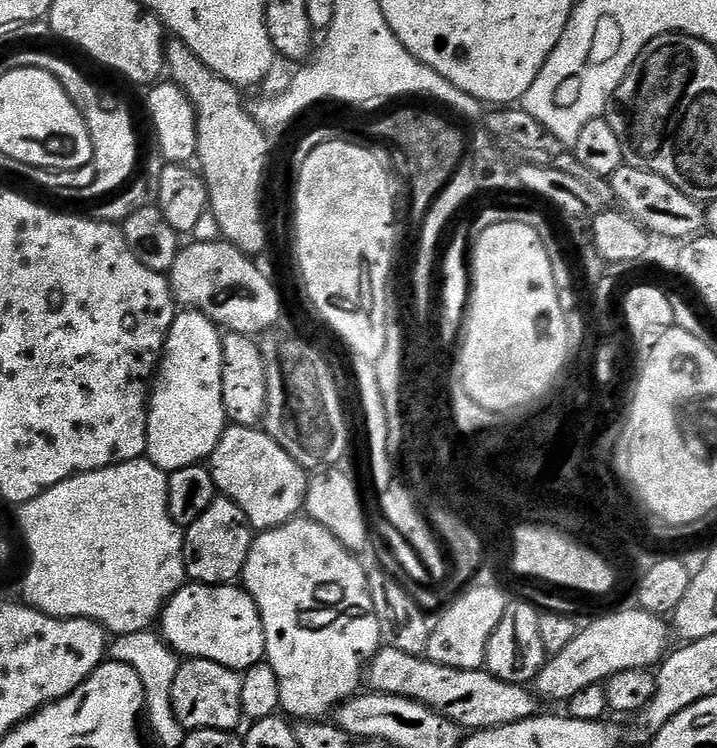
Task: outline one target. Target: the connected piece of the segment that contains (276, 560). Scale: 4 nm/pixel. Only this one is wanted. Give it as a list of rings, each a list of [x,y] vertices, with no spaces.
[[[297,518],[277,528],[261,531],[259,535],[253,539],[252,545],[250,546],[250,554],[246,558],[246,566],[244,567],[242,577],[242,587],[244,591],[251,594],[260,611],[262,626],[266,634],[266,650],[264,654],[266,662],[272,667],[274,674],[278,674],[281,709],[283,709],[289,717],[296,716],[295,719],[297,721],[319,720],[327,717],[325,716],[327,712],[328,715],[335,713],[340,705],[357,695],[357,693],[361,691],[362,681],[366,676],[366,658],[375,656],[382,647],[378,618],[374,614],[374,602],[370,598],[370,590],[368,589],[369,569],[367,567],[363,568],[356,560],[359,559],[357,559],[353,553],[349,552],[347,548],[344,548],[342,542],[338,542],[338,538],[334,538],[334,534],[330,534],[330,530],[318,526],[318,522],[307,518]]]

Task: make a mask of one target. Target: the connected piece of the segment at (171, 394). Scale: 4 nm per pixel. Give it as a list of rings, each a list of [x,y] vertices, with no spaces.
[[[195,310],[177,311],[168,331],[168,341],[164,343],[164,351],[150,388],[146,456],[154,466],[169,473],[186,466],[204,464],[218,446],[230,421],[226,406],[222,406],[222,332],[216,323]]]

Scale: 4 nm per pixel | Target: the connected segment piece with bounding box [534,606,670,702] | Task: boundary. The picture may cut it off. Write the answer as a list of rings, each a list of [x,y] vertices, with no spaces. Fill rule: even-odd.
[[[639,606],[624,608],[621,612],[612,612],[609,616],[600,616],[593,624],[584,624],[580,632],[558,655],[545,659],[544,669],[539,672],[534,681],[534,691],[541,701],[560,700],[566,702],[578,694],[578,690],[586,690],[586,686],[604,684],[614,674],[622,674],[622,670],[655,669],[663,661],[669,651],[668,636],[670,628],[661,617],[645,612]]]

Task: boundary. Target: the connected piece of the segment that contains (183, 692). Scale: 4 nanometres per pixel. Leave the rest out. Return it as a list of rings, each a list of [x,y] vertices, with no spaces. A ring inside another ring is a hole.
[[[185,659],[174,678],[172,705],[178,722],[186,730],[209,728],[231,732],[242,724],[242,675],[209,660]]]

